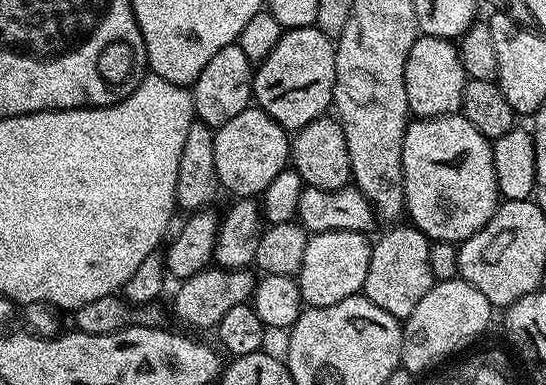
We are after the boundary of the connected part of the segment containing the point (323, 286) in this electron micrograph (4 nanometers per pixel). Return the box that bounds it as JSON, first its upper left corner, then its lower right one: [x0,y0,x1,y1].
[295,230,373,307]

